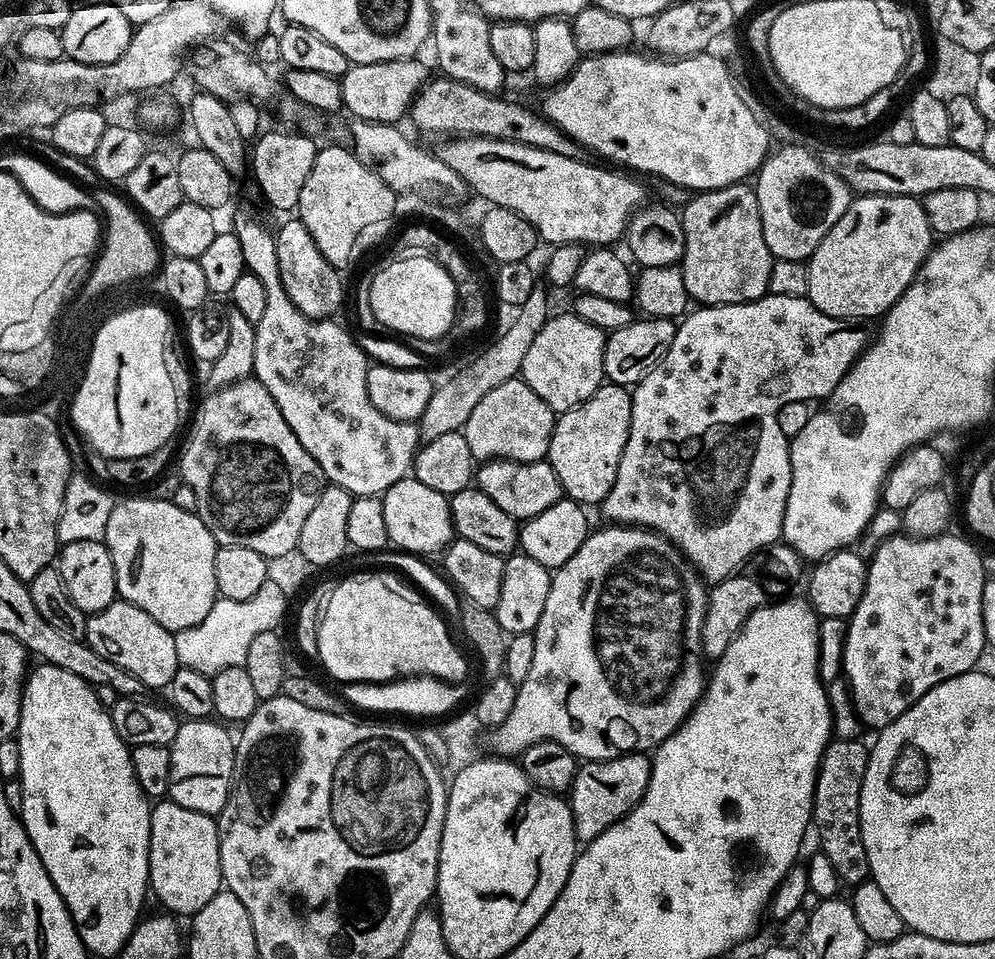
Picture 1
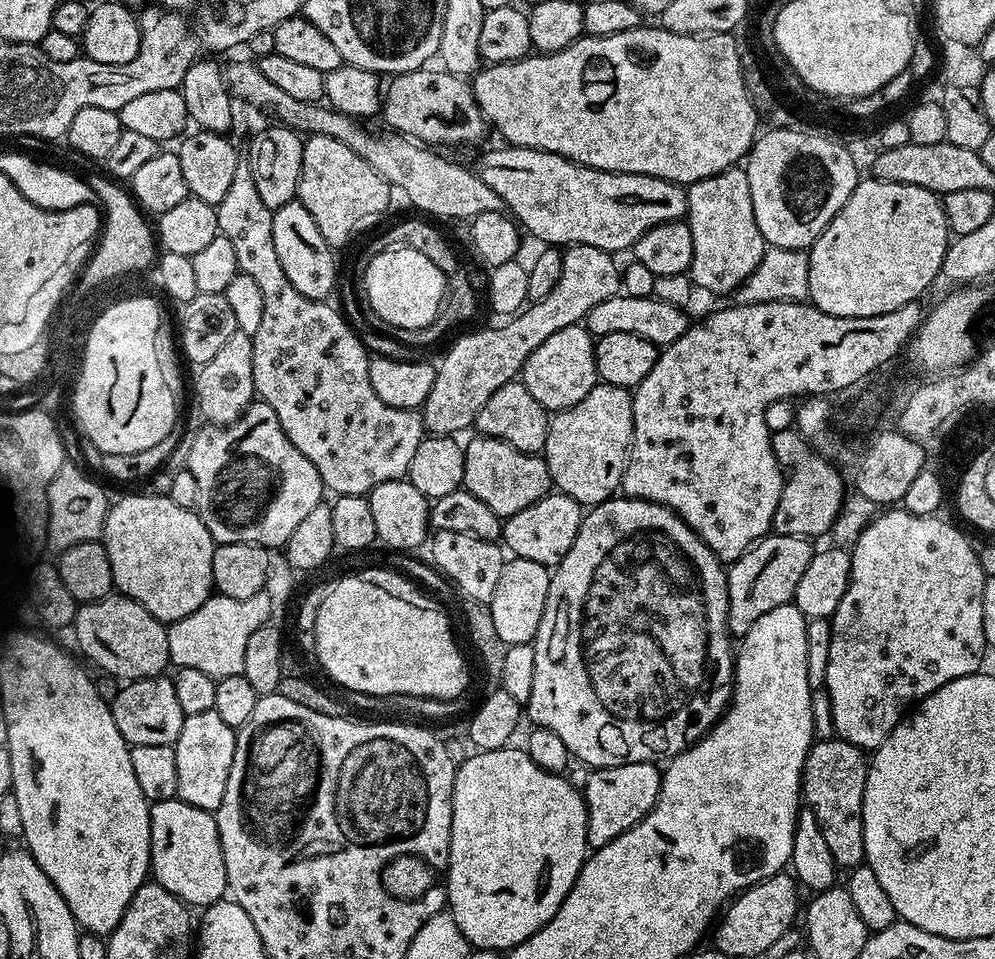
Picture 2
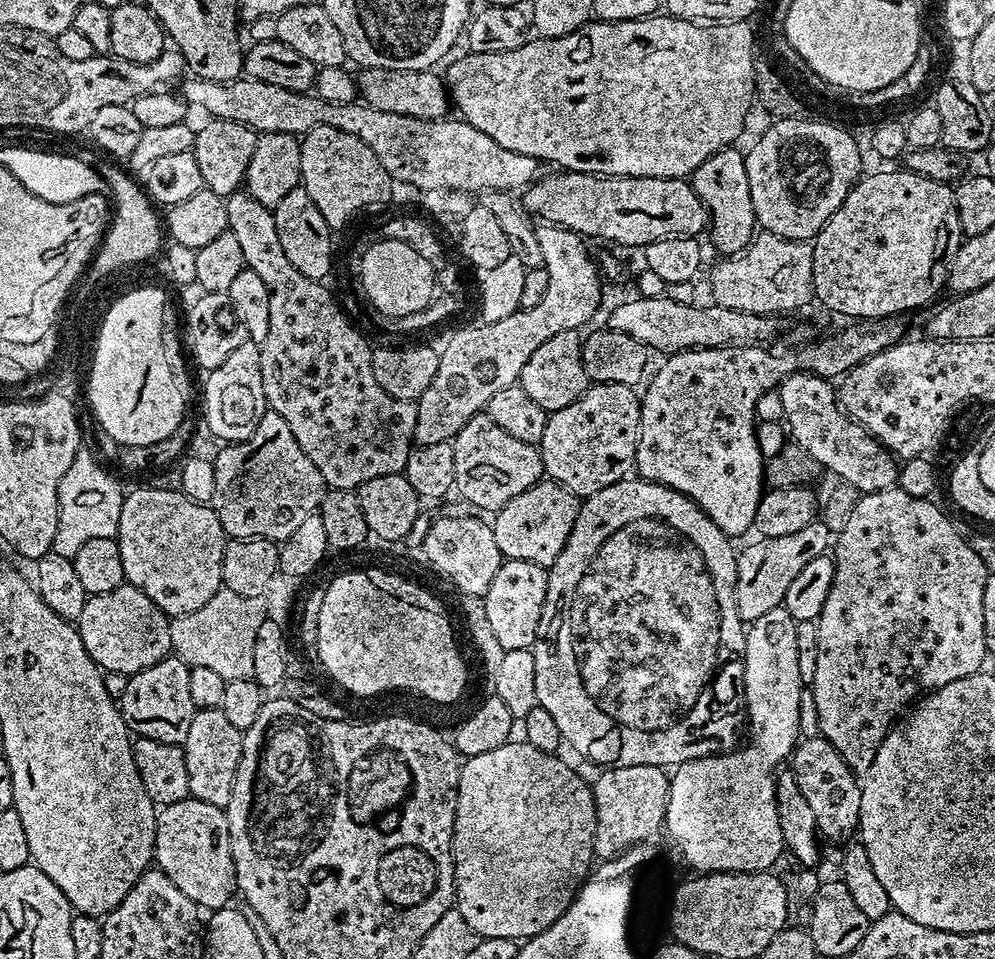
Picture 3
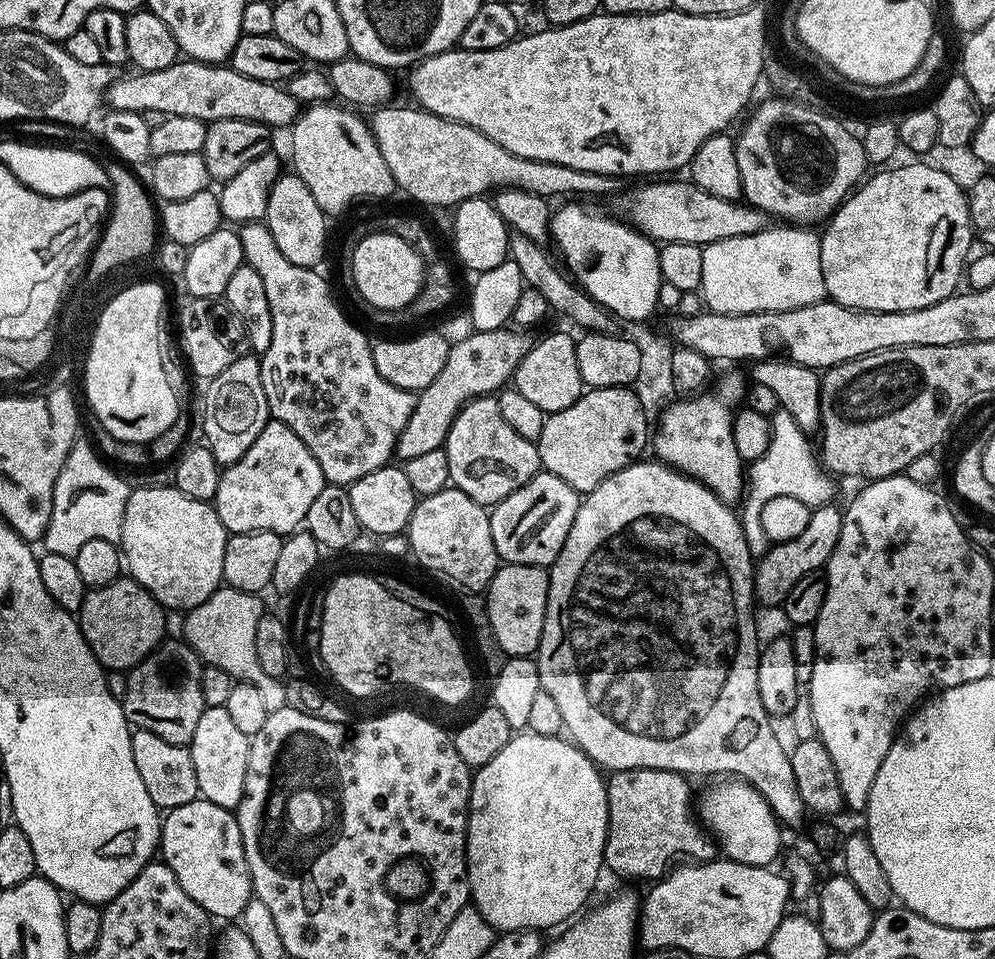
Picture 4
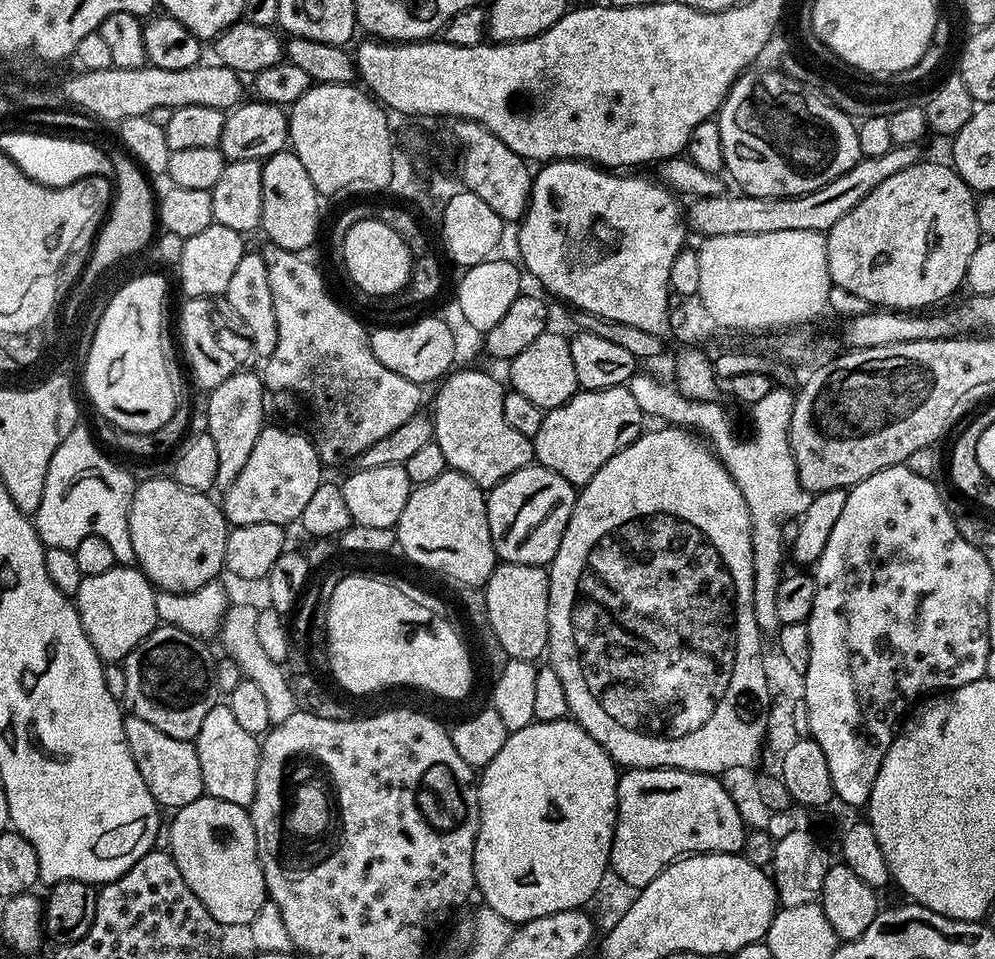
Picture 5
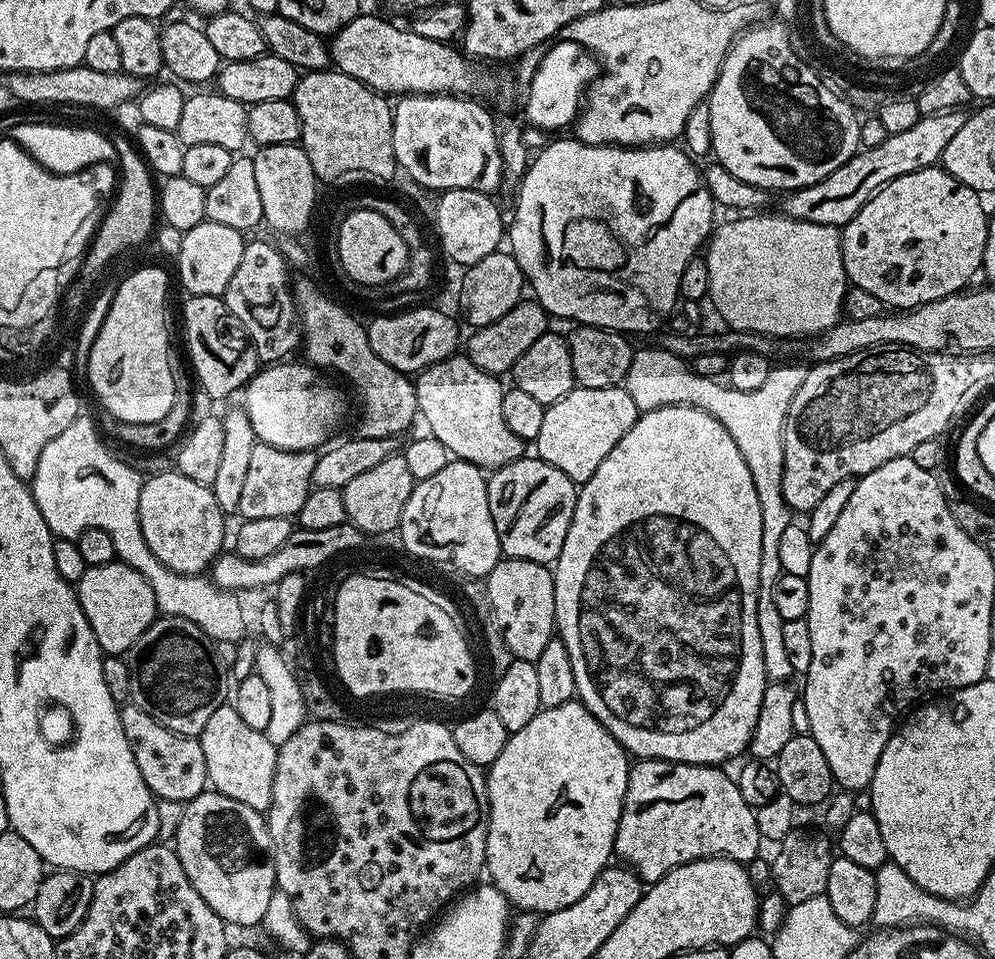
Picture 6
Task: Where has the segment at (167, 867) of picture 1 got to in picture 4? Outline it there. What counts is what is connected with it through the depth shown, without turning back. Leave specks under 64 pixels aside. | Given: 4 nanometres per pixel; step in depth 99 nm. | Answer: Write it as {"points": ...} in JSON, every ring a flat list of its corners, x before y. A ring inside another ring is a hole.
{"points":[[203,798,171,809,163,817,158,848,162,853,163,863,174,870,174,878,178,878,182,890,186,890,186,894,190,894,190,898,194,898,194,902,198,902,198,906,202,906,202,910,206,910,217,921,235,921,244,913,246,902,254,899,250,870,246,866,246,850,242,846,242,830,233,809,214,806,214,802]]}

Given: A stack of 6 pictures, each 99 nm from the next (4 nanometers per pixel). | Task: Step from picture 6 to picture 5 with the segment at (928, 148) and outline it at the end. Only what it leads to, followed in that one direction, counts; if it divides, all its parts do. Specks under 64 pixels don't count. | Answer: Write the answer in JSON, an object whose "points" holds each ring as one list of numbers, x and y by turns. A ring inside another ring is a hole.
{"points":[[914,144,895,145,886,154,878,158,863,157,849,172,834,178,826,186,814,190,810,194,801,196,775,196,774,198,758,198,735,194,732,196,710,197,703,201,704,220,708,223,708,236,721,236,722,234,774,234,774,230,810,230,811,232,828,233,878,182,886,182,890,174,898,174,898,170,906,170,921,159,921,149]]}

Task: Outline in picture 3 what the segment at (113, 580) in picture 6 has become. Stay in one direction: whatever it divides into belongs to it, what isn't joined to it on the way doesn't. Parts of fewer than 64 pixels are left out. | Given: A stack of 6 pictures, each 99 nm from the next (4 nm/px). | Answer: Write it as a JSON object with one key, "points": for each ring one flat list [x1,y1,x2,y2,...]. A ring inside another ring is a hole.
{"points":[[124,583,118,590,89,596,78,621,80,637,90,658,104,672,118,671,128,677,154,666,172,652,170,618,142,590]]}

